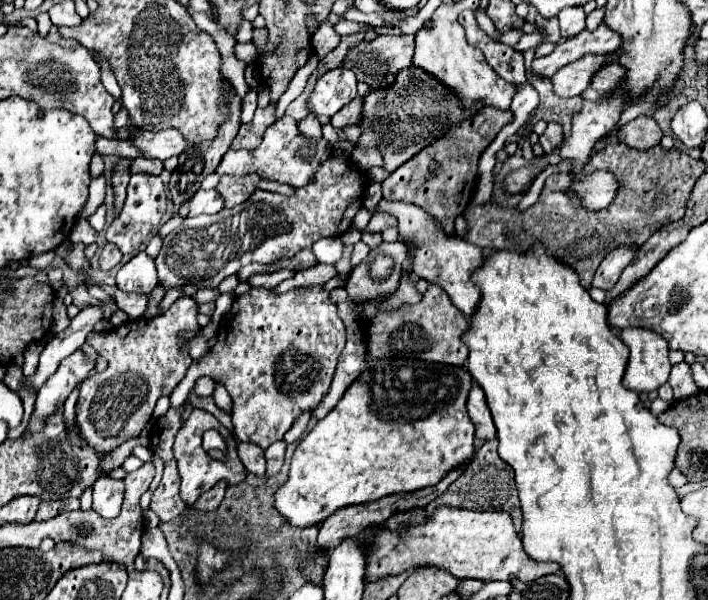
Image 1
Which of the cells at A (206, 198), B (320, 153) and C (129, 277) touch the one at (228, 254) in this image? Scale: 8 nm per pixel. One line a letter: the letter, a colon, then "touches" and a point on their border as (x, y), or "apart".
A: touches (207, 214)
B: touches (315, 171)
C: touches (156, 271)

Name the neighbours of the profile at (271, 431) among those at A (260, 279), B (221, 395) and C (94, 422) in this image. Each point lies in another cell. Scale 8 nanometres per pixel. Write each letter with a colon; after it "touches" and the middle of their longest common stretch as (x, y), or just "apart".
A: touches (262, 287)
B: touches (228, 395)
C: touches (181, 379)

